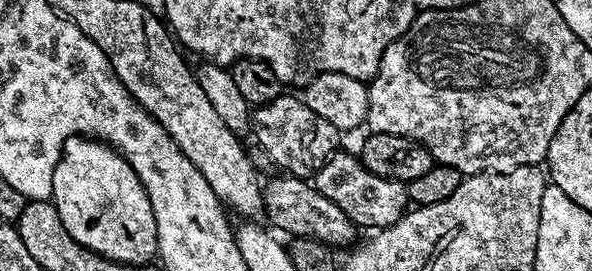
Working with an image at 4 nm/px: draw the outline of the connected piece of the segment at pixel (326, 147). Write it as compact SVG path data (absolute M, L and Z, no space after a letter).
M292 92L281 93L280 97L270 100L270 104L257 106L251 111L251 137L281 166L281 171L291 177L311 179L326 164L326 160L337 153L336 146L342 138L341 131L330 124L330 120L322 120L318 112L310 112L306 108L303 97L296 98Z

